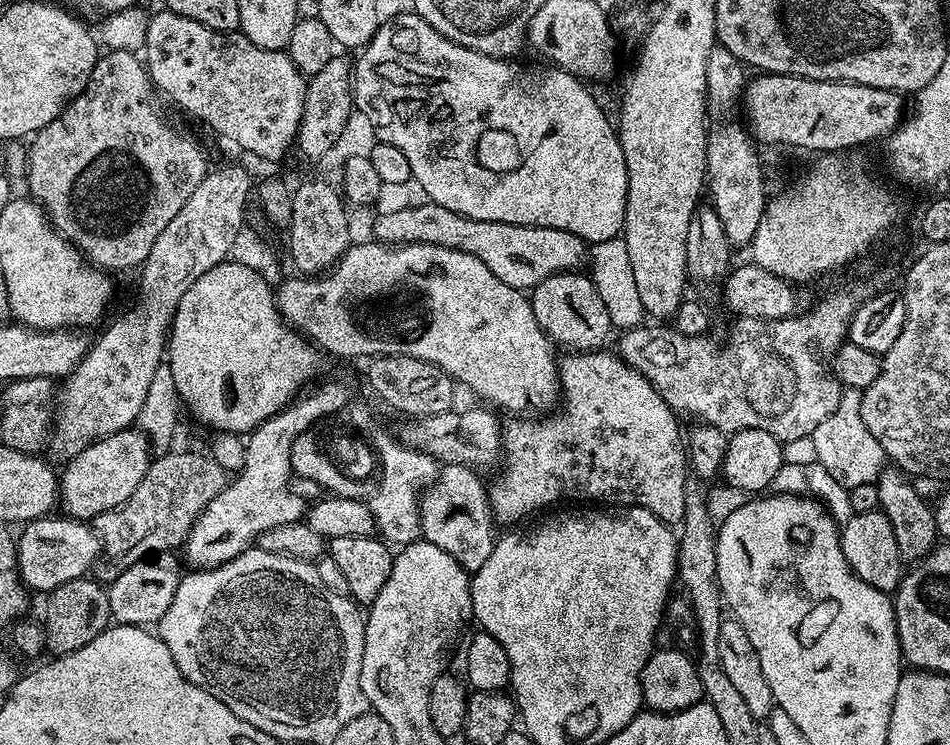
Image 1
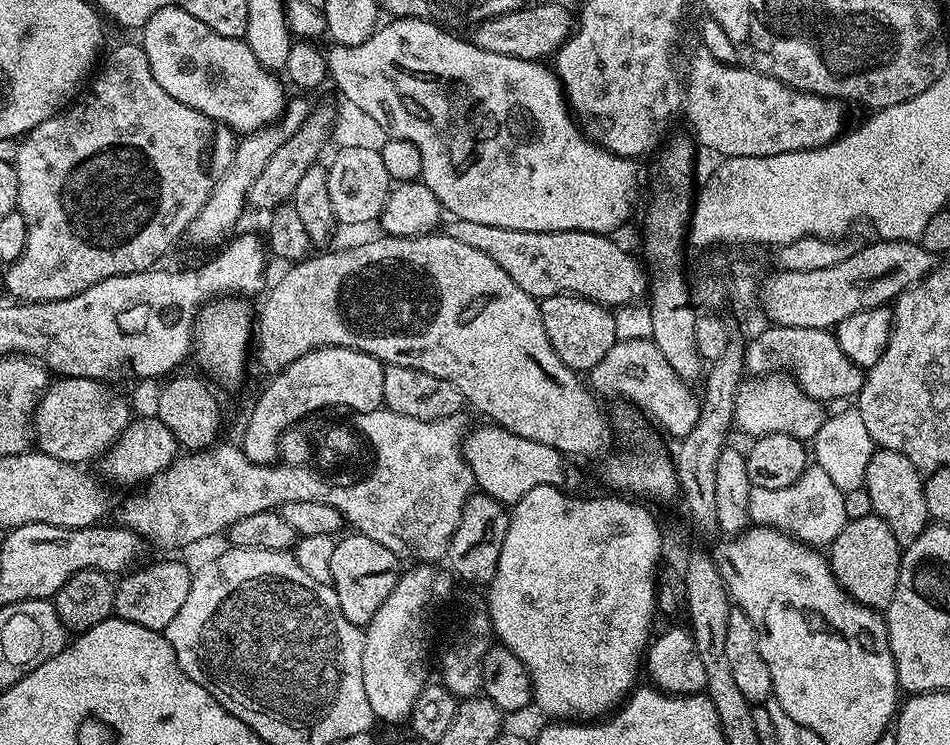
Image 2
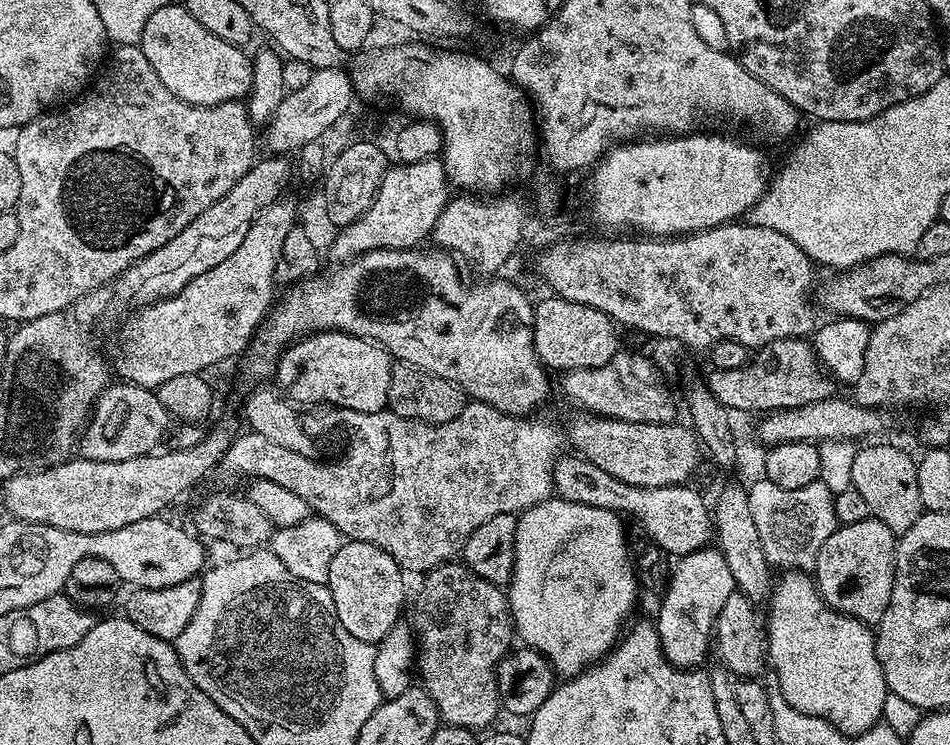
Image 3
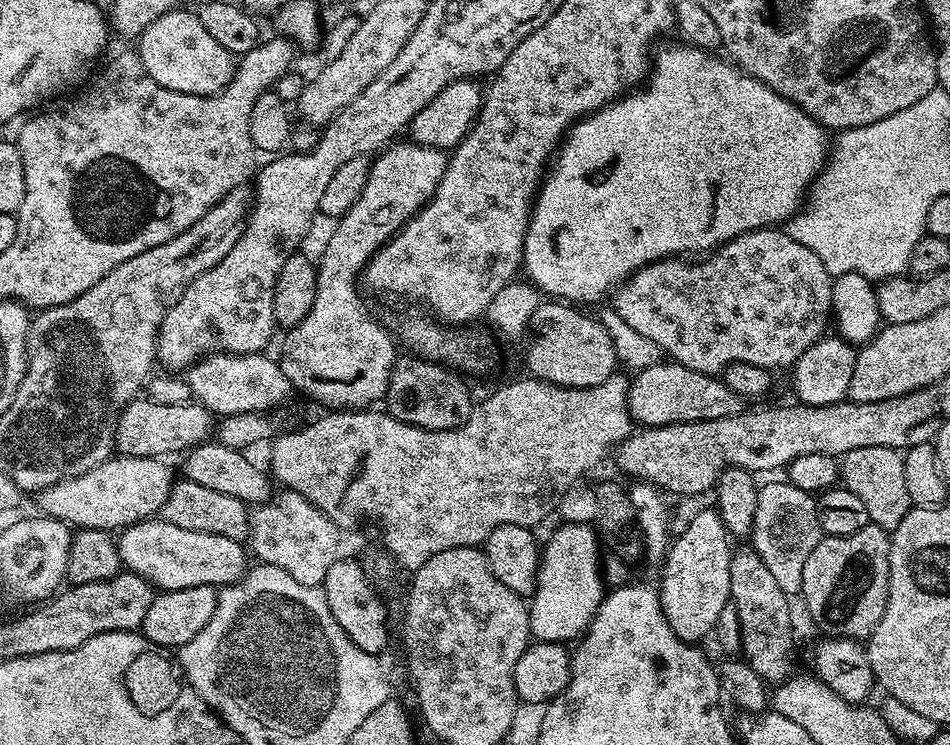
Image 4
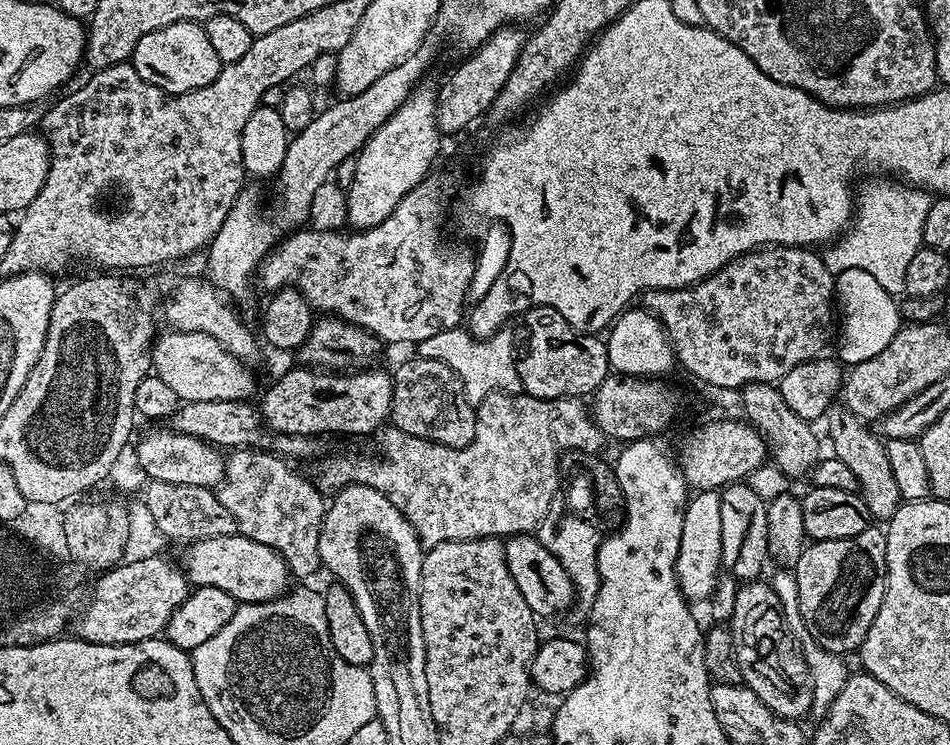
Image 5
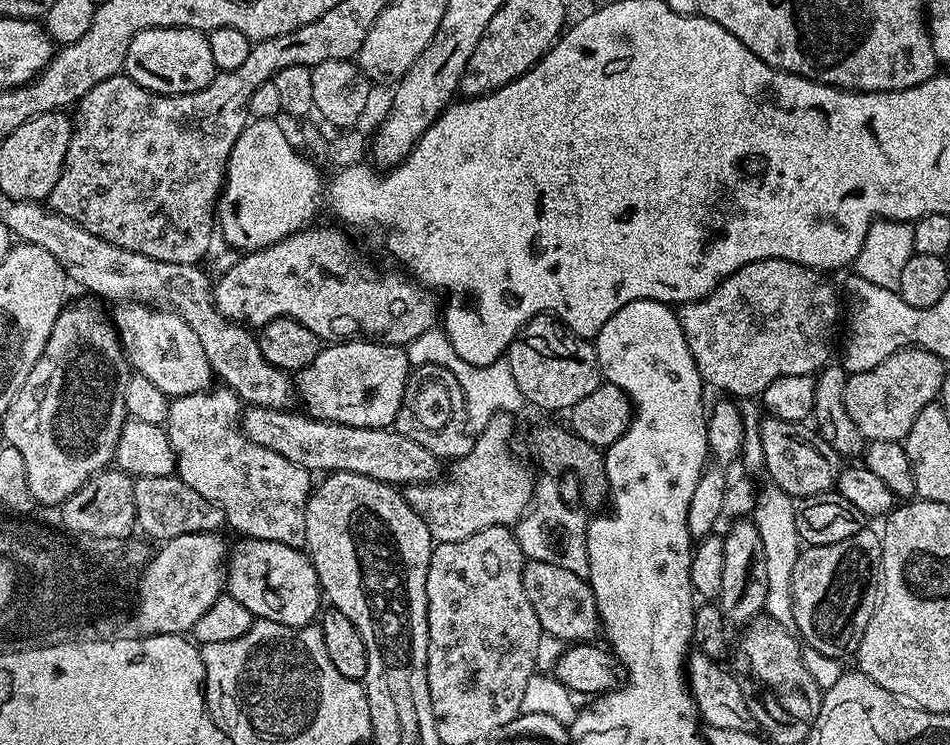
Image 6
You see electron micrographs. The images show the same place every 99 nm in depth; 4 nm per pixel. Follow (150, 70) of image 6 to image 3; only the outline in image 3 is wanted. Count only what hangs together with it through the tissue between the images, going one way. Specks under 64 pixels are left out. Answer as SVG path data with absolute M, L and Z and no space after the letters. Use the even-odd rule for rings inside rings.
M170 2L162 6L162 10L154 10L146 22L146 30L142 30L142 38L138 47L146 54L146 62L154 66L154 74L162 78L162 83L170 94L174 94L182 102L190 102L194 106L214 106L222 102L243 101L252 90L252 61L249 53L239 44L222 42L210 34L184 8L183 3Z

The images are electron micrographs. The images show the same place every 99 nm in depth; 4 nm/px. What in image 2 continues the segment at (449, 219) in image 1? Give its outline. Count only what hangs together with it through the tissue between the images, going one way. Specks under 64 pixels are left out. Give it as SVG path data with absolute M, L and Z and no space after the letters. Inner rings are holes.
M453 219L446 235L482 250L526 290L526 294L543 298L567 292L603 304L609 310L632 306L645 299L650 287L650 276L624 248L612 241L613 237L599 232L527 232L506 230L502 226L482 226L482 222Z

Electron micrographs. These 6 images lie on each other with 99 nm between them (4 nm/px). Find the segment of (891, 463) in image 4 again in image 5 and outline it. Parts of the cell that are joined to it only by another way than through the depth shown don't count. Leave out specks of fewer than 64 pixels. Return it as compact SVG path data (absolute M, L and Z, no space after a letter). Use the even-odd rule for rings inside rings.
M847 410L833 411L827 417L832 432L836 435L835 459L846 462L850 471L854 473L856 487L860 489L861 496L867 504L875 521L886 522L890 520L902 501L898 482L894 479L894 470L890 470L890 458L883 439L871 427L866 426L865 421L858 419L855 414Z

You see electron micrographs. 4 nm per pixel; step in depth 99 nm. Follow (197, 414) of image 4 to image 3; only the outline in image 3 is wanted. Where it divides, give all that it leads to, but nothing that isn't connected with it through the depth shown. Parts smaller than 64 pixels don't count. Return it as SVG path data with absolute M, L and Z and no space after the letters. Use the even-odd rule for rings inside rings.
M112 382L104 389L104 393L96 400L94 418L89 419L79 441L78 452L83 459L97 460L98 462L126 462L130 458L138 458L155 453L161 447L160 444L169 435L170 417L166 406L158 402L155 391L143 388L137 384L127 382Z

